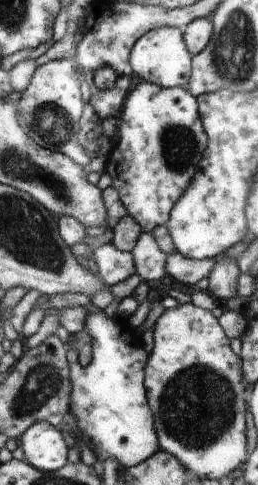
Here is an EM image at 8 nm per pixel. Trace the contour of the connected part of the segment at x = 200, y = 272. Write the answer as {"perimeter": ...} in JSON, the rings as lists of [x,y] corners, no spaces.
{"perimeter":[[[174,252],[167,255],[165,268],[167,275],[174,278],[173,283],[194,285],[200,279],[206,279],[216,264],[216,258],[195,260]]]}

